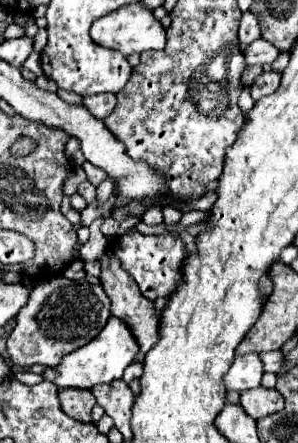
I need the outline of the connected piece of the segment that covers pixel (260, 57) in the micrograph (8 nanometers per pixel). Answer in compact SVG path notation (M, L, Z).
M264 38L254 40L244 50L244 58L246 58L248 64L260 64L260 66L264 66L264 64L270 64L276 56L278 56L278 50L270 42L266 42Z

